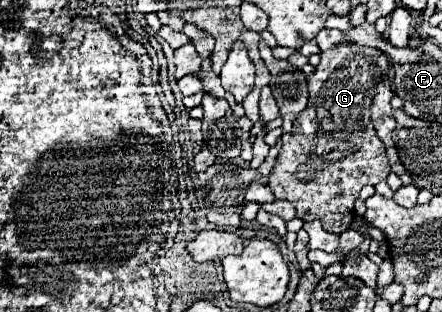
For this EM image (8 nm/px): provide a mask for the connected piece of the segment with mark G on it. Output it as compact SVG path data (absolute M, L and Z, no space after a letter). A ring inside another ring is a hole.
M344 40L334 48L320 54L320 64L316 72L308 78L310 102L308 110L296 118L290 134L282 136L282 148L276 158L276 164L268 176L270 188L276 198L290 200L296 206L296 216L304 222L320 220L322 228L328 232L344 232L354 220L354 200L358 198L364 184L378 184L390 174L390 164L382 140L376 136L376 130L370 120L370 106L376 86L388 76L390 60L388 56L370 46L360 46L356 42Z

